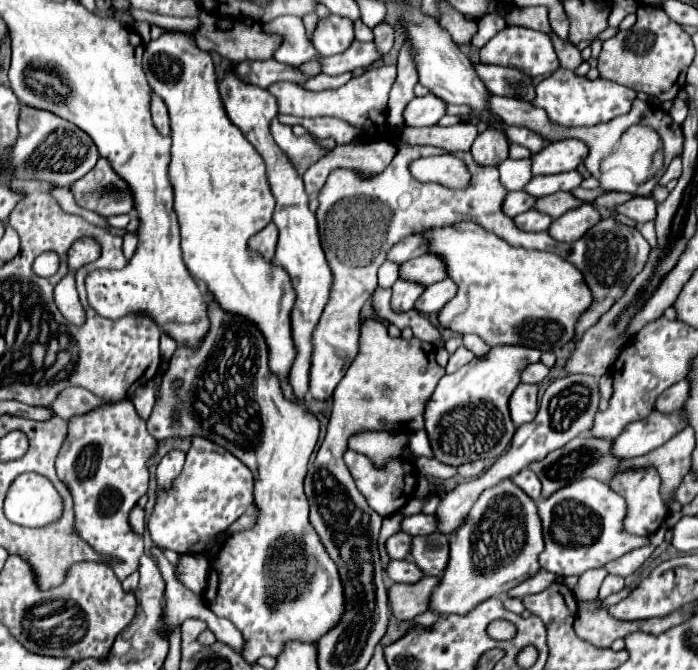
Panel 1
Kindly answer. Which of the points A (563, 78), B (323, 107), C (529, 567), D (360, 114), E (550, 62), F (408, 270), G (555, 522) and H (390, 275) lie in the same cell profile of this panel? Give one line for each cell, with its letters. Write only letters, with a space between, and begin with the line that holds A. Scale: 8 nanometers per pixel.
A
B D
C
E
F
G
H

